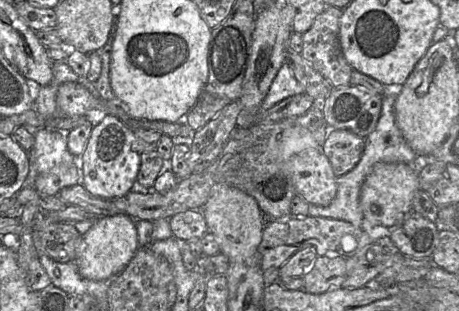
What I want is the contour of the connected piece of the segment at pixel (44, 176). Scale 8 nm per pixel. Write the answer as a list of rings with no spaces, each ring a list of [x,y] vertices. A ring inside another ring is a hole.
[[[40,128],[34,131],[34,143],[28,153],[29,173],[26,186],[34,186],[43,195],[57,196],[61,189],[79,183],[78,167],[75,157],[67,148],[67,133],[58,130]]]

